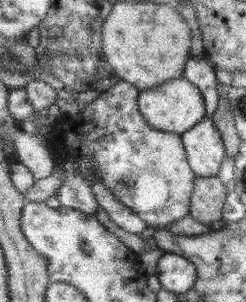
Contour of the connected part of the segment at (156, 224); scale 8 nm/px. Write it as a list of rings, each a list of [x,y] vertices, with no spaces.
[[[123,80],[110,90],[102,92],[76,117],[68,118],[65,124],[53,124],[47,136],[49,149],[56,163],[55,171],[61,175],[61,185],[65,182],[67,174],[63,163],[72,161],[87,182],[102,180],[116,199],[137,213],[150,225],[151,230],[166,229],[167,226],[182,220],[191,212],[191,199],[195,192],[198,174],[188,162],[187,150],[181,134],[156,129],[147,122],[147,118],[139,108],[139,92],[134,85]]]

